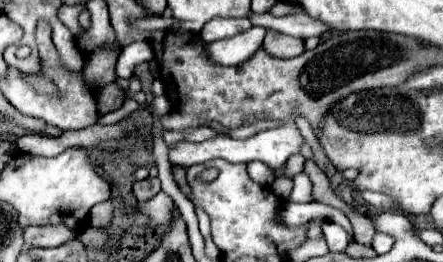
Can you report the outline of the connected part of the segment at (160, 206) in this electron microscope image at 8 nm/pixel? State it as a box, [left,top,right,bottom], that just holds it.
[140,192,176,226]

